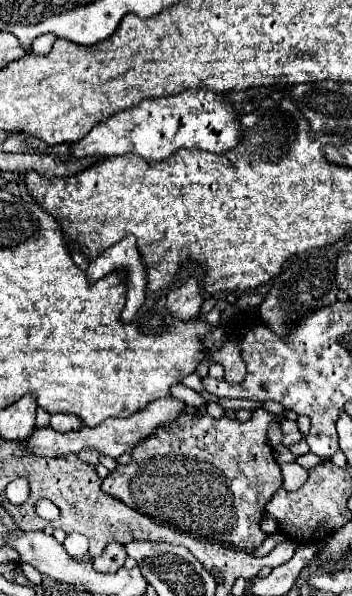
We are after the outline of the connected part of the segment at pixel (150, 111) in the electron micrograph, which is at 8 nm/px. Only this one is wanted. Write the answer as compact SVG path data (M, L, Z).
M188 89L184 93L160 99L144 99L138 105L116 113L96 125L84 139L70 145L70 155L82 157L116 157L138 155L148 161L164 161L178 149L202 149L224 153L240 141L240 123L234 109L218 93L206 89Z

